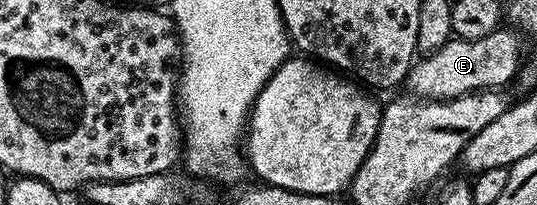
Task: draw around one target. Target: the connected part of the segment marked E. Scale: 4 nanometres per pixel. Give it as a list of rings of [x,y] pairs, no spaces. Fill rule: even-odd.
[[[500,29],[480,39],[453,37],[432,55],[422,56],[412,63],[407,72],[405,87],[412,91],[408,91],[412,96],[427,101],[456,99],[468,95],[470,91],[506,88],[506,83],[518,76],[521,66],[518,38],[520,36],[511,29]]]

